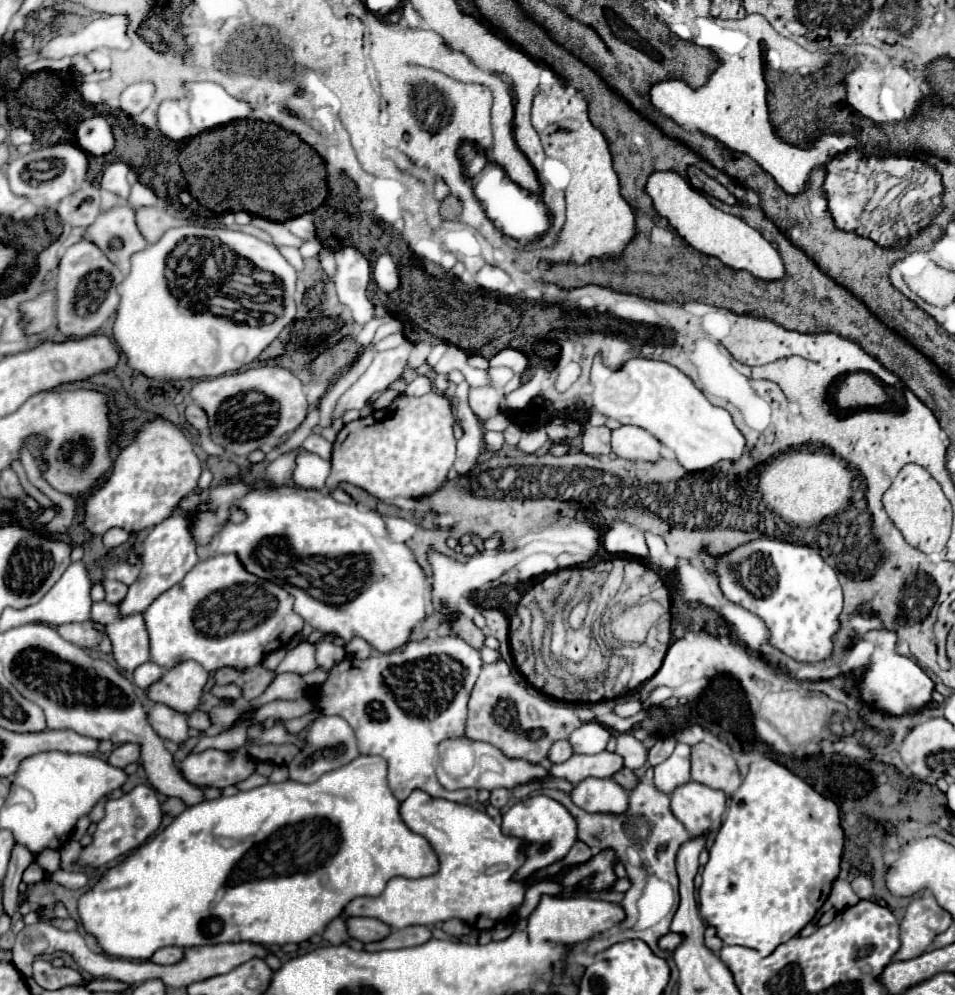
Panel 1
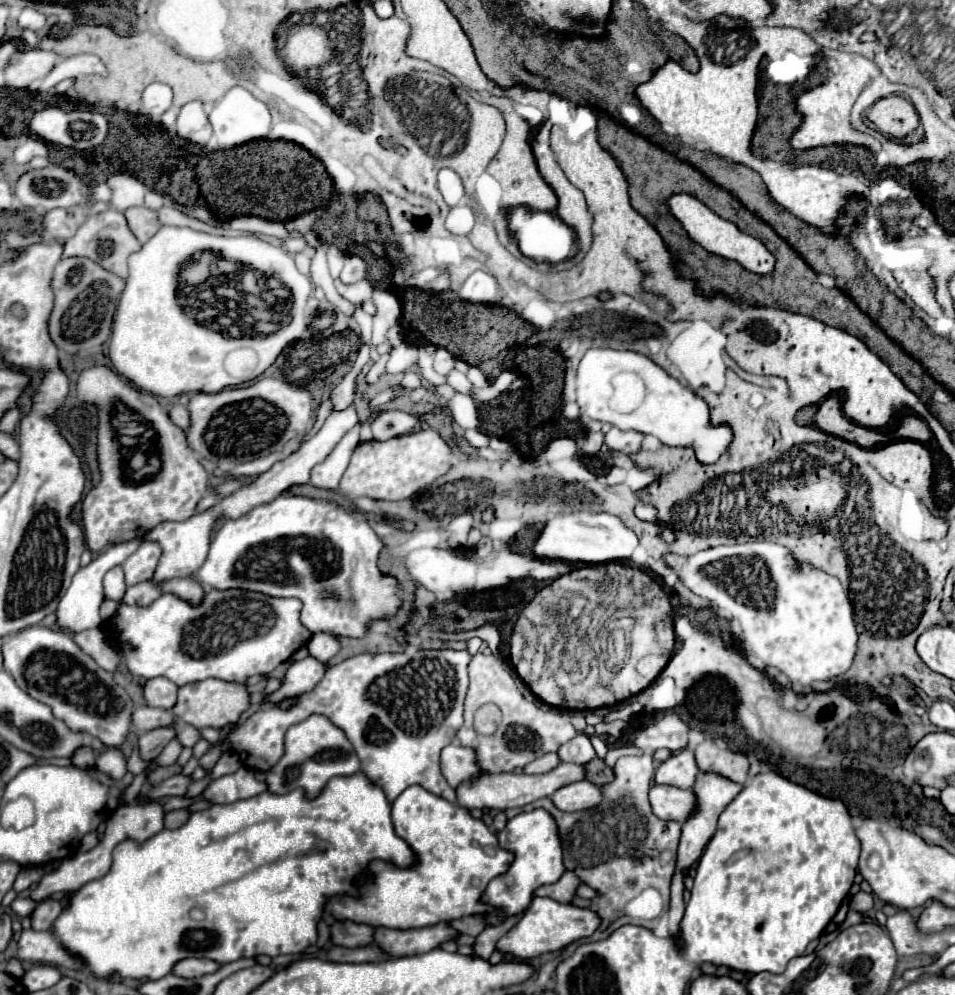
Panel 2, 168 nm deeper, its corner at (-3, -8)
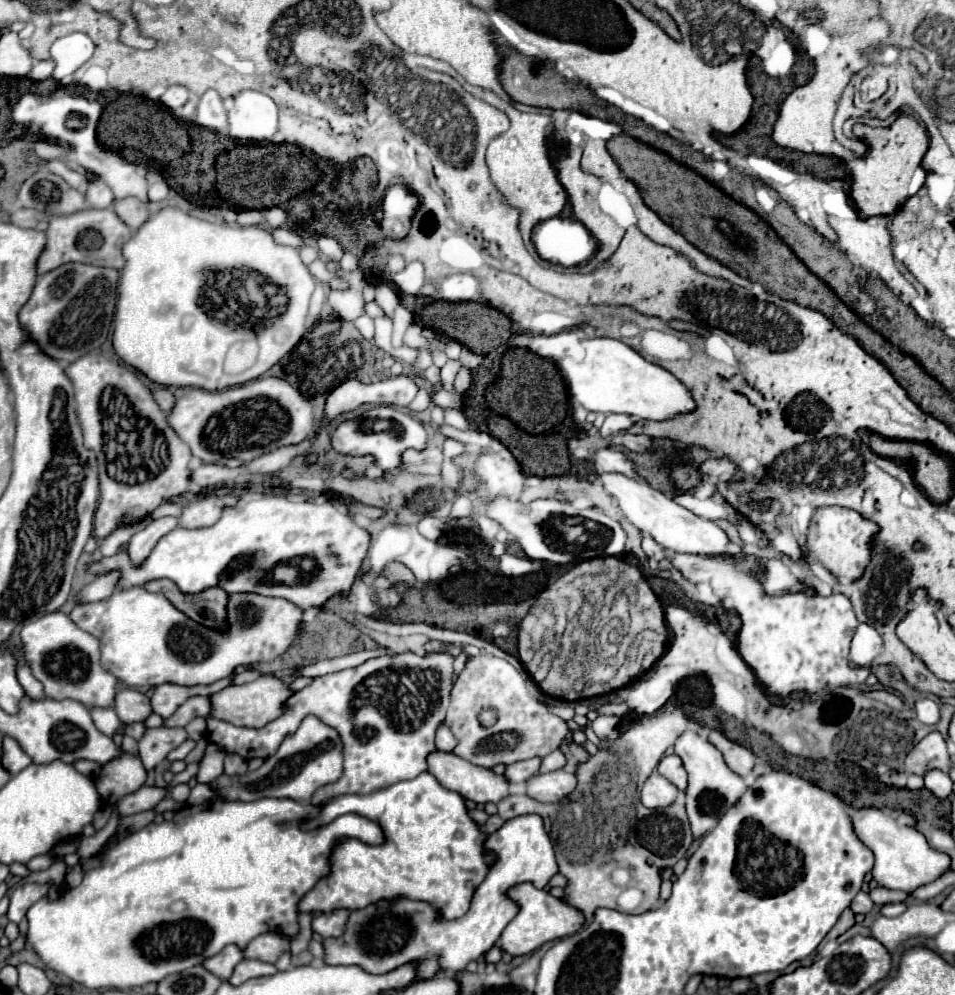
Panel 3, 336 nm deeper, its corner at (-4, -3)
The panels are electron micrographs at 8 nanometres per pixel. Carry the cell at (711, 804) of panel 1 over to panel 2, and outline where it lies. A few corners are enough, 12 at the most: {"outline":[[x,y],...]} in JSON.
{"outline":[[652,785],[654,815],[686,821],[694,813],[694,791]]}

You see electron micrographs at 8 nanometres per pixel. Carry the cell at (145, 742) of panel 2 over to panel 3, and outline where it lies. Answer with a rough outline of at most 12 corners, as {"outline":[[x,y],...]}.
{"outline":[[209,696],[187,698],[165,726],[185,726],[211,712]]}

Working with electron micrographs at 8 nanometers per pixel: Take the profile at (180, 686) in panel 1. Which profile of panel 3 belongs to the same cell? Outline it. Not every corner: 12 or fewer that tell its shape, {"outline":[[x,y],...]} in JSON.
{"outline":[[259,676],[211,696],[211,714],[263,728],[295,694],[277,676]]}

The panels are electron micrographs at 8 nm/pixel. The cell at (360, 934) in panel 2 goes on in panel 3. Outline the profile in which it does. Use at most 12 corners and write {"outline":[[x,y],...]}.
{"outline":[[335,910],[317,914],[313,932],[323,938],[341,936],[349,912]]}

